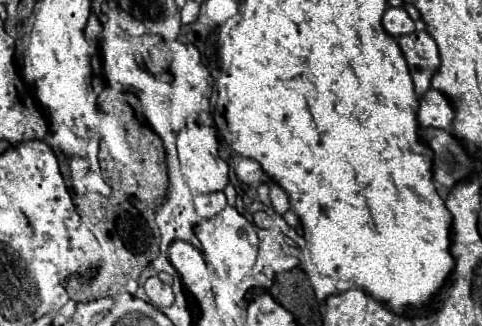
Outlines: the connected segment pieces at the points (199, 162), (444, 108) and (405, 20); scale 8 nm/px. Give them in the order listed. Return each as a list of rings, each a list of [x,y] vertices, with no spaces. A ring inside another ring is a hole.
[[[199,126],[195,130],[187,128],[179,132],[177,136],[177,152],[179,152],[179,162],[181,162],[181,172],[185,178],[185,184],[193,194],[197,192],[213,192],[213,190],[223,190],[227,184],[227,174],[229,166],[225,160],[219,158],[219,142],[215,138],[215,130],[209,126]]]
[[[429,88],[419,98],[419,108],[417,108],[419,128],[447,130],[451,124],[451,116],[453,116],[453,108],[449,106],[449,100],[441,92]]]
[[[389,6],[381,18],[383,28],[391,34],[391,36],[403,36],[403,34],[411,34],[415,32],[415,22],[409,18],[409,14],[405,12],[405,8],[393,8]]]

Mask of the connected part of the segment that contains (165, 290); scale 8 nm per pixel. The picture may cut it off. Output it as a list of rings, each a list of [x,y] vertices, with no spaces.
[[[151,276],[147,282],[145,282],[145,292],[149,296],[149,300],[155,304],[155,306],[171,306],[173,304],[173,290],[169,284],[161,282],[157,276]]]

